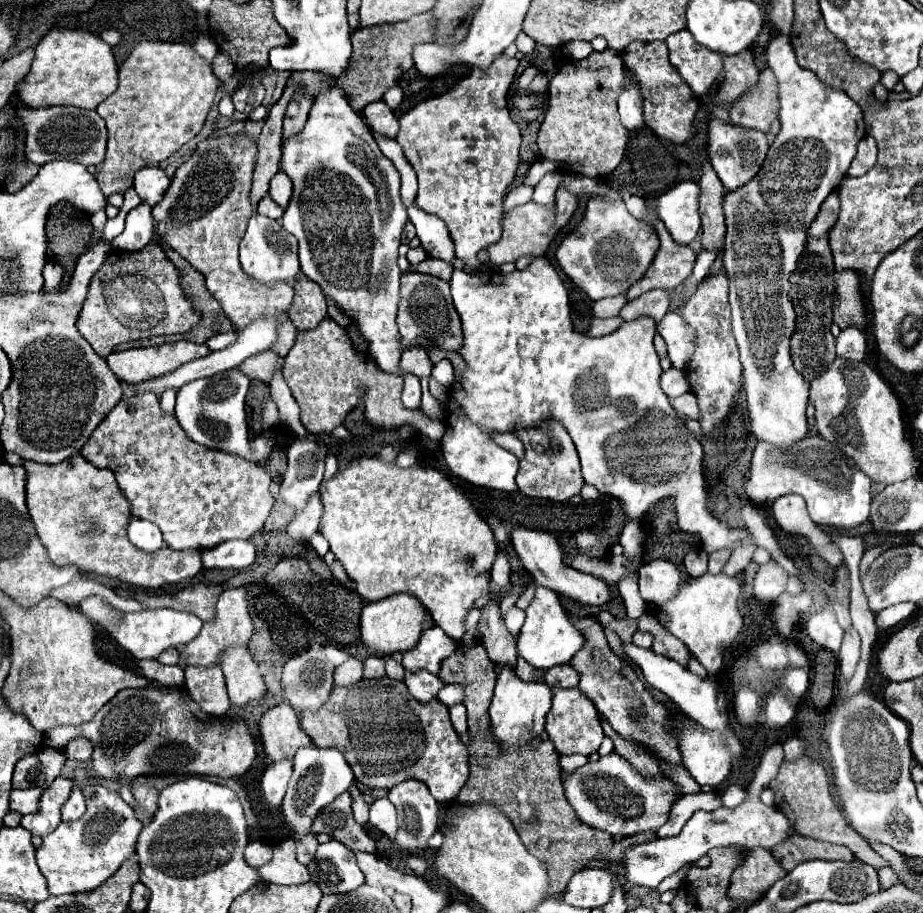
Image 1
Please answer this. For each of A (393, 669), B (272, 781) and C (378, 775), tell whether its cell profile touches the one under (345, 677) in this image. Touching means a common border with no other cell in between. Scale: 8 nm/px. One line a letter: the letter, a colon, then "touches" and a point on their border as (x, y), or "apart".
A: apart
B: apart
C: touches (349, 685)

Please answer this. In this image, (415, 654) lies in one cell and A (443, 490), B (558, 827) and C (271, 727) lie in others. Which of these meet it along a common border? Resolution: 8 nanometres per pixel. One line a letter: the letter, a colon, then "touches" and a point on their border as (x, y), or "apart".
A: touches (445, 632)
B: touches (446, 658)
C: apart

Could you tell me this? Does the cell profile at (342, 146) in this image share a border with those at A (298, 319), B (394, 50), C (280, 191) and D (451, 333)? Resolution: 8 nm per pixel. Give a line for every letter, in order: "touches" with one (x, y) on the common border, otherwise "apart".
A: touches (320, 287)
B: touches (348, 98)
C: touches (292, 186)
D: touches (397, 313)

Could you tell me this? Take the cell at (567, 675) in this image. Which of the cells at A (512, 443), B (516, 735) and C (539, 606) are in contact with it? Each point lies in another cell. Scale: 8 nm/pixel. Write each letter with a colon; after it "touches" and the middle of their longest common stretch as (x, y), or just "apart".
A: apart
B: touches (547, 684)
C: touches (557, 665)

